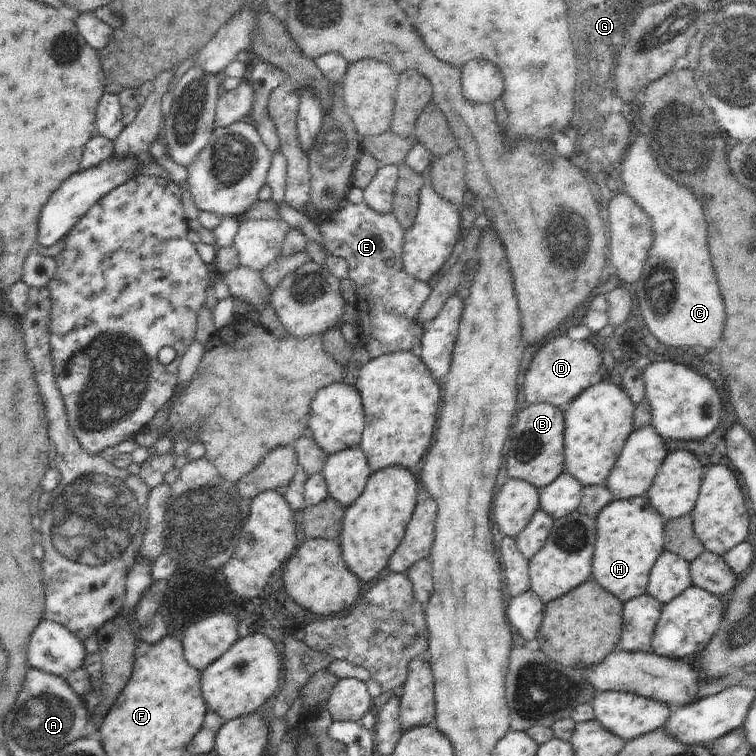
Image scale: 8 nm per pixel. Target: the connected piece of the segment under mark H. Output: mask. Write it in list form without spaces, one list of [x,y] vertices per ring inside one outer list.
[[[646,495],[608,503],[595,518],[597,537],[591,566],[592,580],[598,582],[610,594],[617,596],[623,603],[646,594],[650,571],[664,549],[666,521],[650,504]]]

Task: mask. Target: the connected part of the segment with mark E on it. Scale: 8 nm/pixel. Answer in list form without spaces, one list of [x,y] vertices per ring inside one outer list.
[[[362,202],[358,204],[343,203],[338,210],[330,214],[320,214],[316,210],[309,210],[307,215],[317,224],[323,238],[322,244],[328,254],[341,256],[347,260],[348,276],[354,280],[357,286],[357,299],[354,305],[359,312],[360,335],[362,335],[362,342],[366,342],[365,349],[369,351],[370,358],[375,359],[379,355],[396,351],[410,351],[412,348],[410,344],[413,344],[410,342],[410,338],[388,338],[390,334],[396,336],[396,332],[386,330],[386,328],[392,326],[390,322],[400,322],[400,320],[392,320],[392,318],[402,318],[402,322],[408,322],[408,324],[416,322],[419,310],[431,293],[431,287],[428,283],[419,281],[404,270],[403,238],[405,230],[400,226],[394,213],[390,212],[385,215],[377,213]]]

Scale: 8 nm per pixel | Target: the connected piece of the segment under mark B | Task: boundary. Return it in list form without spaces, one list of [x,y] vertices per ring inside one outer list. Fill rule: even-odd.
[[[534,403],[518,414],[510,430],[508,478],[520,479],[542,490],[565,470],[564,466],[564,409],[550,403]]]

